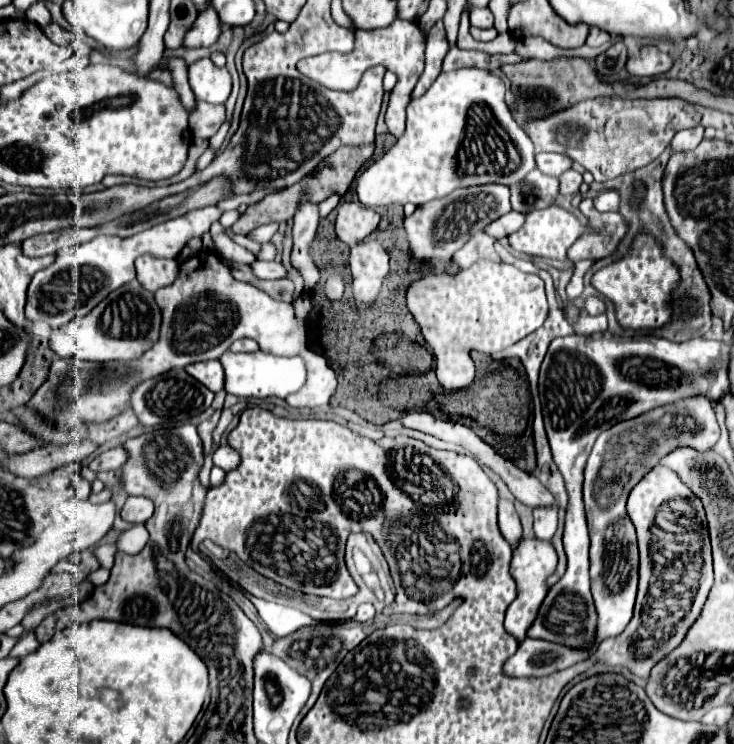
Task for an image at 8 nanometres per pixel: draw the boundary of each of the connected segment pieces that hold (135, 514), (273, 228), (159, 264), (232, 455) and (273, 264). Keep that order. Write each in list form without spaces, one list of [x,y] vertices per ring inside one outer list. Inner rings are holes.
[[[128,497],[120,515],[128,523],[146,523],[154,513],[154,503],[148,497]]]
[[[268,223],[268,225],[264,225],[264,227],[254,229],[254,231],[252,231],[248,237],[264,245],[264,243],[268,243],[268,241],[272,239],[272,235],[274,235],[276,231],[278,231],[278,223]]]
[[[142,255],[136,259],[138,281],[148,291],[156,291],[160,287],[170,285],[176,279],[176,271],[178,271],[176,259],[158,259],[152,255]]]
[[[220,445],[214,451],[212,461],[214,461],[214,465],[222,467],[224,471],[230,471],[230,469],[234,469],[238,465],[238,453],[232,447],[228,447],[228,445]]]
[[[280,259],[276,261],[254,261],[254,275],[260,279],[284,279],[288,275],[288,269]]]

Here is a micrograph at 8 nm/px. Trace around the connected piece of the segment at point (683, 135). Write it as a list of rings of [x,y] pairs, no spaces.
[[[698,125],[698,127],[692,127],[692,129],[686,129],[686,131],[678,131],[670,143],[672,151],[690,151],[694,149],[700,141],[704,139],[704,127]]]

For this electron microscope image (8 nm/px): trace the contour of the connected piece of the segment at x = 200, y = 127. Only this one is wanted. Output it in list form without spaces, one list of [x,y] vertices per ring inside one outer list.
[[[198,101],[194,111],[190,113],[190,131],[194,137],[210,139],[220,125],[224,123],[224,105],[210,105],[204,101]]]

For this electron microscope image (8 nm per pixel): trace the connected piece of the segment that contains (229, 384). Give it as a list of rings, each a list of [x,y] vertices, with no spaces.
[[[226,351],[220,357],[226,373],[226,391],[238,397],[280,397],[286,399],[288,395],[302,389],[306,383],[306,363],[302,357],[276,357],[264,351],[256,353],[232,353]]]

